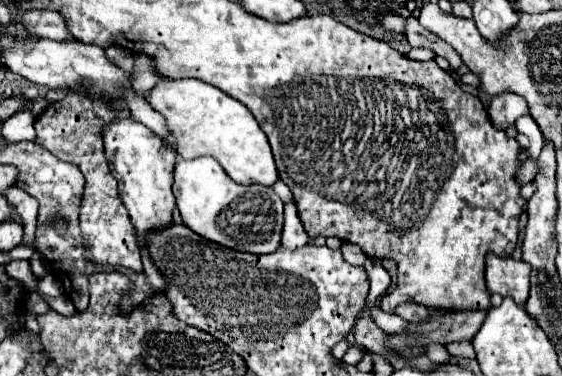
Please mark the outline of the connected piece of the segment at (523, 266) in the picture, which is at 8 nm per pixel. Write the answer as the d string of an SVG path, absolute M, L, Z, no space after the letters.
M496 255L486 257L486 287L490 293L512 297L524 307L530 291L530 265L524 261L502 259Z

